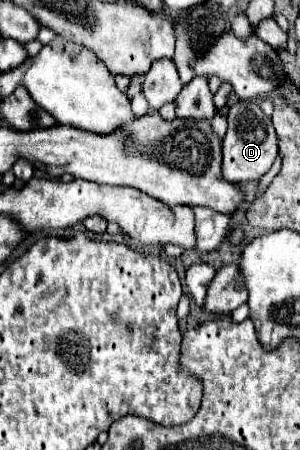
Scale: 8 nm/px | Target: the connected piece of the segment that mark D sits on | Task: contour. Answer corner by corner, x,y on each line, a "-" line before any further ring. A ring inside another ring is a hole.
258,102
232,104
230,112
228,112
228,132
222,140
222,174
224,174
224,178
228,182
234,182
234,184
258,180
260,176
264,176
272,168
276,156
278,156
278,136
276,136
276,130
274,130
270,118
260,110
260,104

